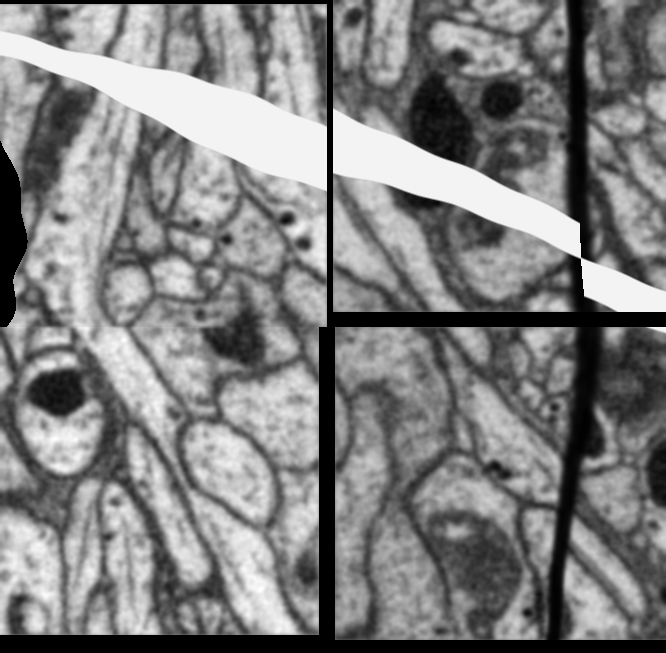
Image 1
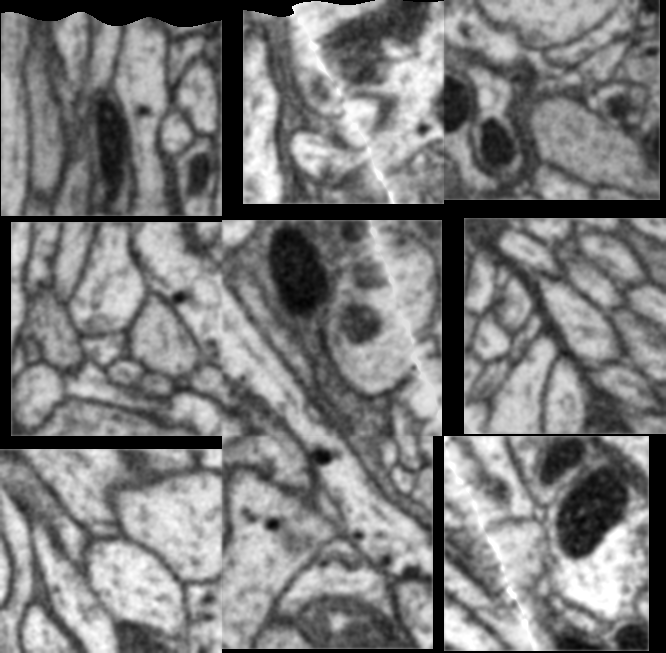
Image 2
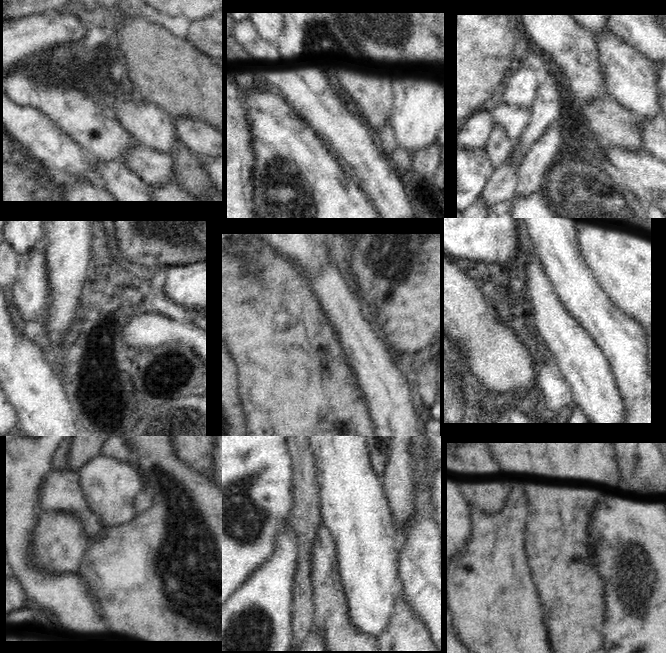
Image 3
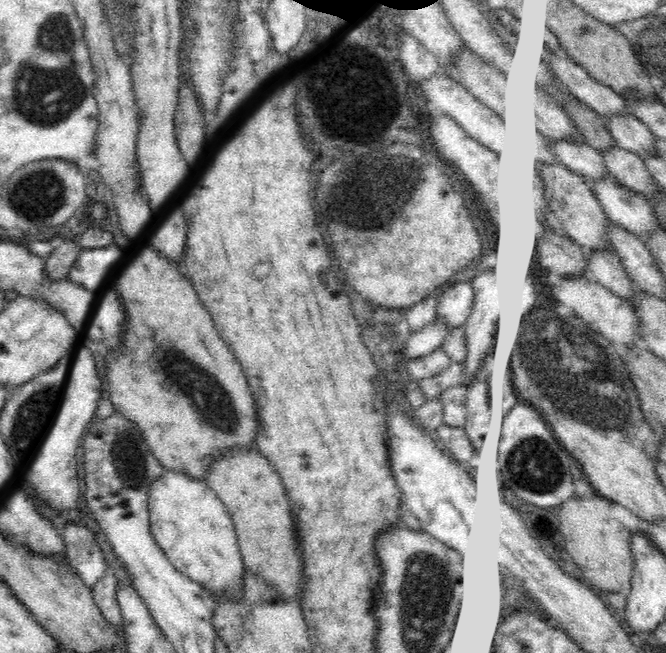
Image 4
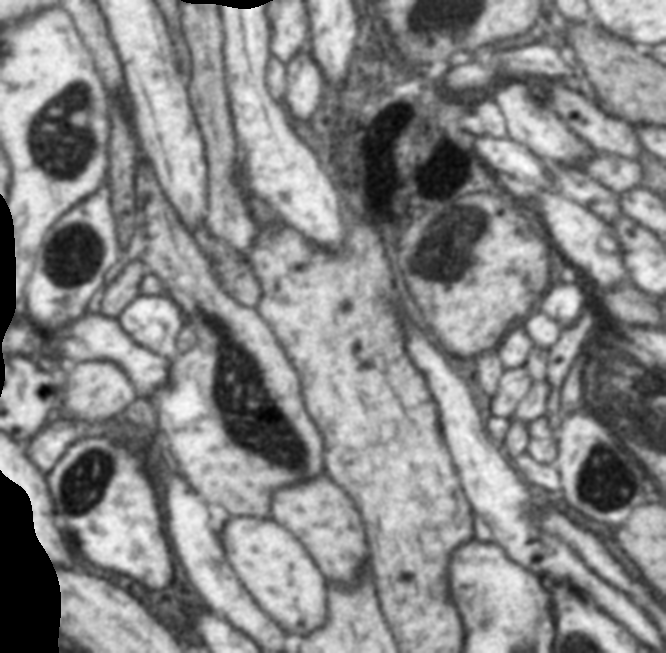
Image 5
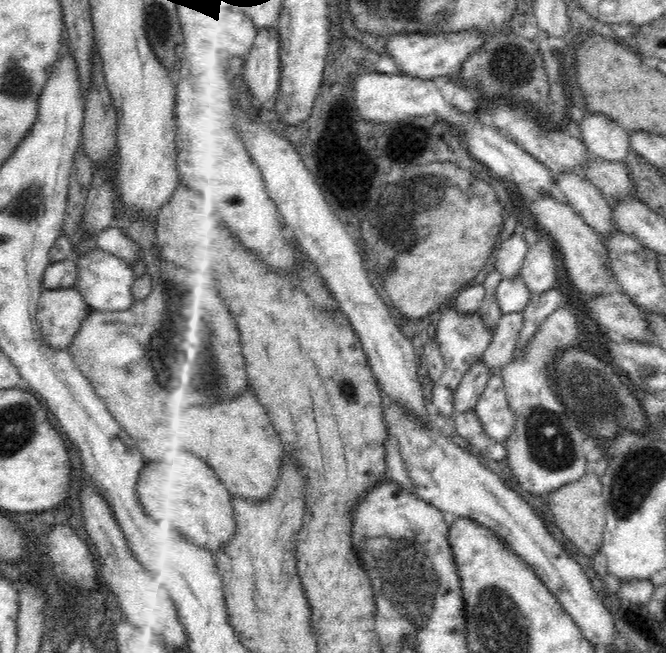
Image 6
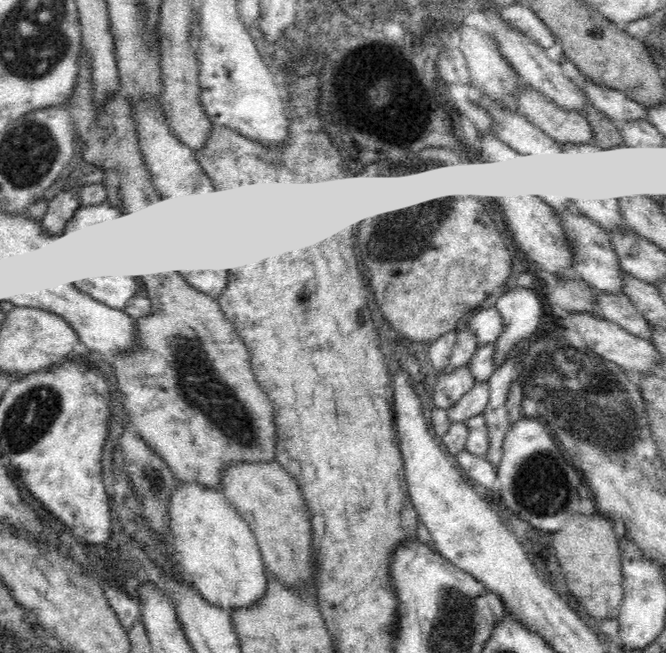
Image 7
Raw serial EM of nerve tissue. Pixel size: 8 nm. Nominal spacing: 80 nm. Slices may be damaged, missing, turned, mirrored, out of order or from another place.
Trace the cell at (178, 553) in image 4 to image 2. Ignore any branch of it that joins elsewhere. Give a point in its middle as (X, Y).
(133, 584)

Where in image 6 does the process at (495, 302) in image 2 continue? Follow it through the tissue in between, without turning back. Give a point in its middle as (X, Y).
(512, 294)

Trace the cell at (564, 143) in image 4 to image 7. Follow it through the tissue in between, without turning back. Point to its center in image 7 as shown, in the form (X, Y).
(600, 206)

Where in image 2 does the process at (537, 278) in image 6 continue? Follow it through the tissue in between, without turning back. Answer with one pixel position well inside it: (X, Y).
(518, 301)

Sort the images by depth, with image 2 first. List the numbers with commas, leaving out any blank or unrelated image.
2, 1, 6, 3, 5, 7, 4

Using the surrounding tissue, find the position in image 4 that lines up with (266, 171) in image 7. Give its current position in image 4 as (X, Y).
(230, 184)

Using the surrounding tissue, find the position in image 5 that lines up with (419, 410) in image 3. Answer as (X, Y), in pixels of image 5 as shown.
(481, 411)

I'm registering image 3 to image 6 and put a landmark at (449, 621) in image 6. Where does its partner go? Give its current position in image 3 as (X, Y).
(233, 182)

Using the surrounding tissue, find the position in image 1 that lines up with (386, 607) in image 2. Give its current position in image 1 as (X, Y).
(499, 522)

